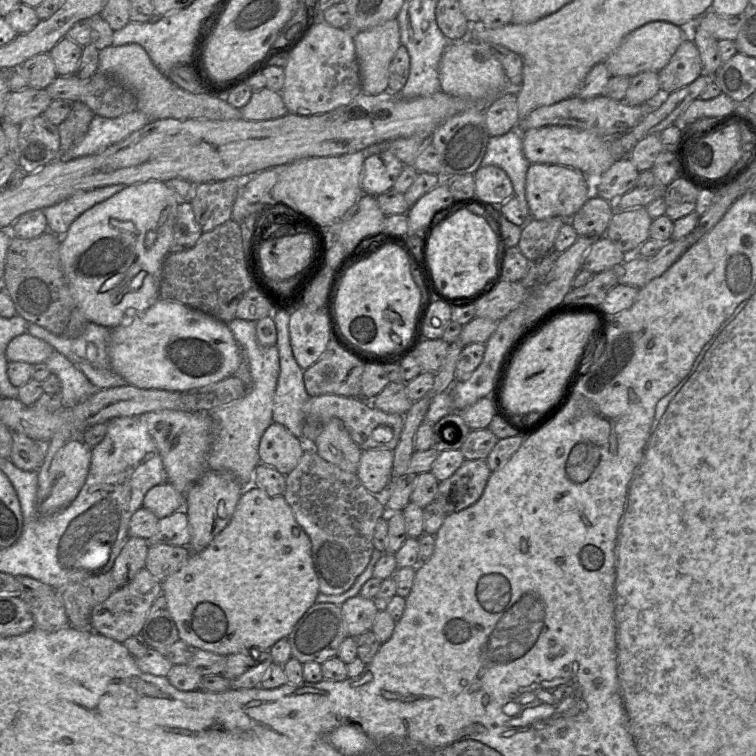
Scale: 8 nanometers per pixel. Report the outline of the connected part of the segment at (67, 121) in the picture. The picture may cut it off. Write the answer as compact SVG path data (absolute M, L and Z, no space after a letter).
M80 101L72 103L69 114L58 125L60 153L71 149L82 140L94 115L85 103Z

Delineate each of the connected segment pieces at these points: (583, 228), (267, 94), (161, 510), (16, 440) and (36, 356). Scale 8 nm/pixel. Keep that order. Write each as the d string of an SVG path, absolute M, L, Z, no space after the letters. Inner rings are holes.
M592 195L570 222L579 237L599 239L605 236L614 213L613 203Z
M268 87L253 92L247 104L239 109L246 120L268 120L288 113L281 92Z
M169 482L152 487L144 496L142 506L153 512L158 519L184 509L185 497Z
M12 432L13 444L9 459L25 471L38 471L43 460L46 443L39 443L24 434Z
M28 332L13 338L6 348L8 362L27 362L31 365L45 363L54 348L46 341Z

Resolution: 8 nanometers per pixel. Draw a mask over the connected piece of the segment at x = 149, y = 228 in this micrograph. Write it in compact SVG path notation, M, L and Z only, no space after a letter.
M165 182L125 186L110 198L84 211L61 237L60 261L71 294L89 322L113 329L151 307L159 298L163 265L170 254L177 207L181 199Z

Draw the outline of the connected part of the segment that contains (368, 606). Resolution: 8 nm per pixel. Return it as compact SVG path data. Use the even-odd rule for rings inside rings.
M355 595L340 605L347 636L357 637L370 631L376 614L382 608L376 599Z

